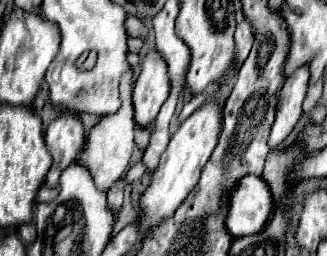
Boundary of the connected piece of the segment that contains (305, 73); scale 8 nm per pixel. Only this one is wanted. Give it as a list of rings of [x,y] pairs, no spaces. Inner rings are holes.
[[[300,67],[296,73],[292,73],[284,81],[284,87],[282,87],[280,99],[278,99],[276,121],[272,125],[272,133],[268,139],[270,149],[274,149],[282,141],[286,141],[290,137],[290,133],[294,131],[294,125],[302,117],[302,101],[306,97],[308,79],[310,79],[308,67]]]

